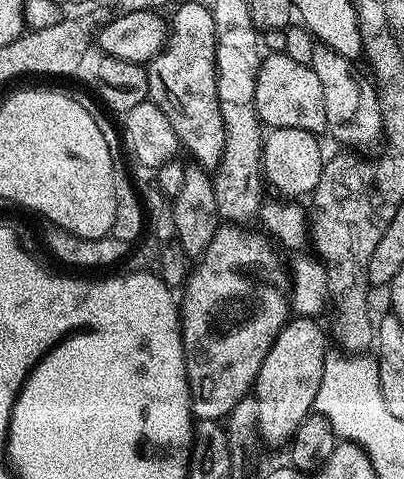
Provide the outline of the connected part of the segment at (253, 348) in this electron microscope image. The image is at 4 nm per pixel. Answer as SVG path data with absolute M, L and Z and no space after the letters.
M221 224L214 234L214 238L203 253L196 259L195 265L189 271L189 278L185 281L183 293L179 298L179 317L181 320L181 343L185 349L185 371L189 381L189 397L193 404L194 419L228 419L229 414L253 389L253 384L259 376L259 368L263 368L263 360L267 360L267 352L271 352L271 344L275 344L275 336L285 327L286 322L291 317L291 298L288 293L285 294L276 286L273 281L277 278L277 269L280 268L281 262L277 259L277 254L273 251L274 243L270 241L264 233L256 234L253 230L247 229L241 224Z

